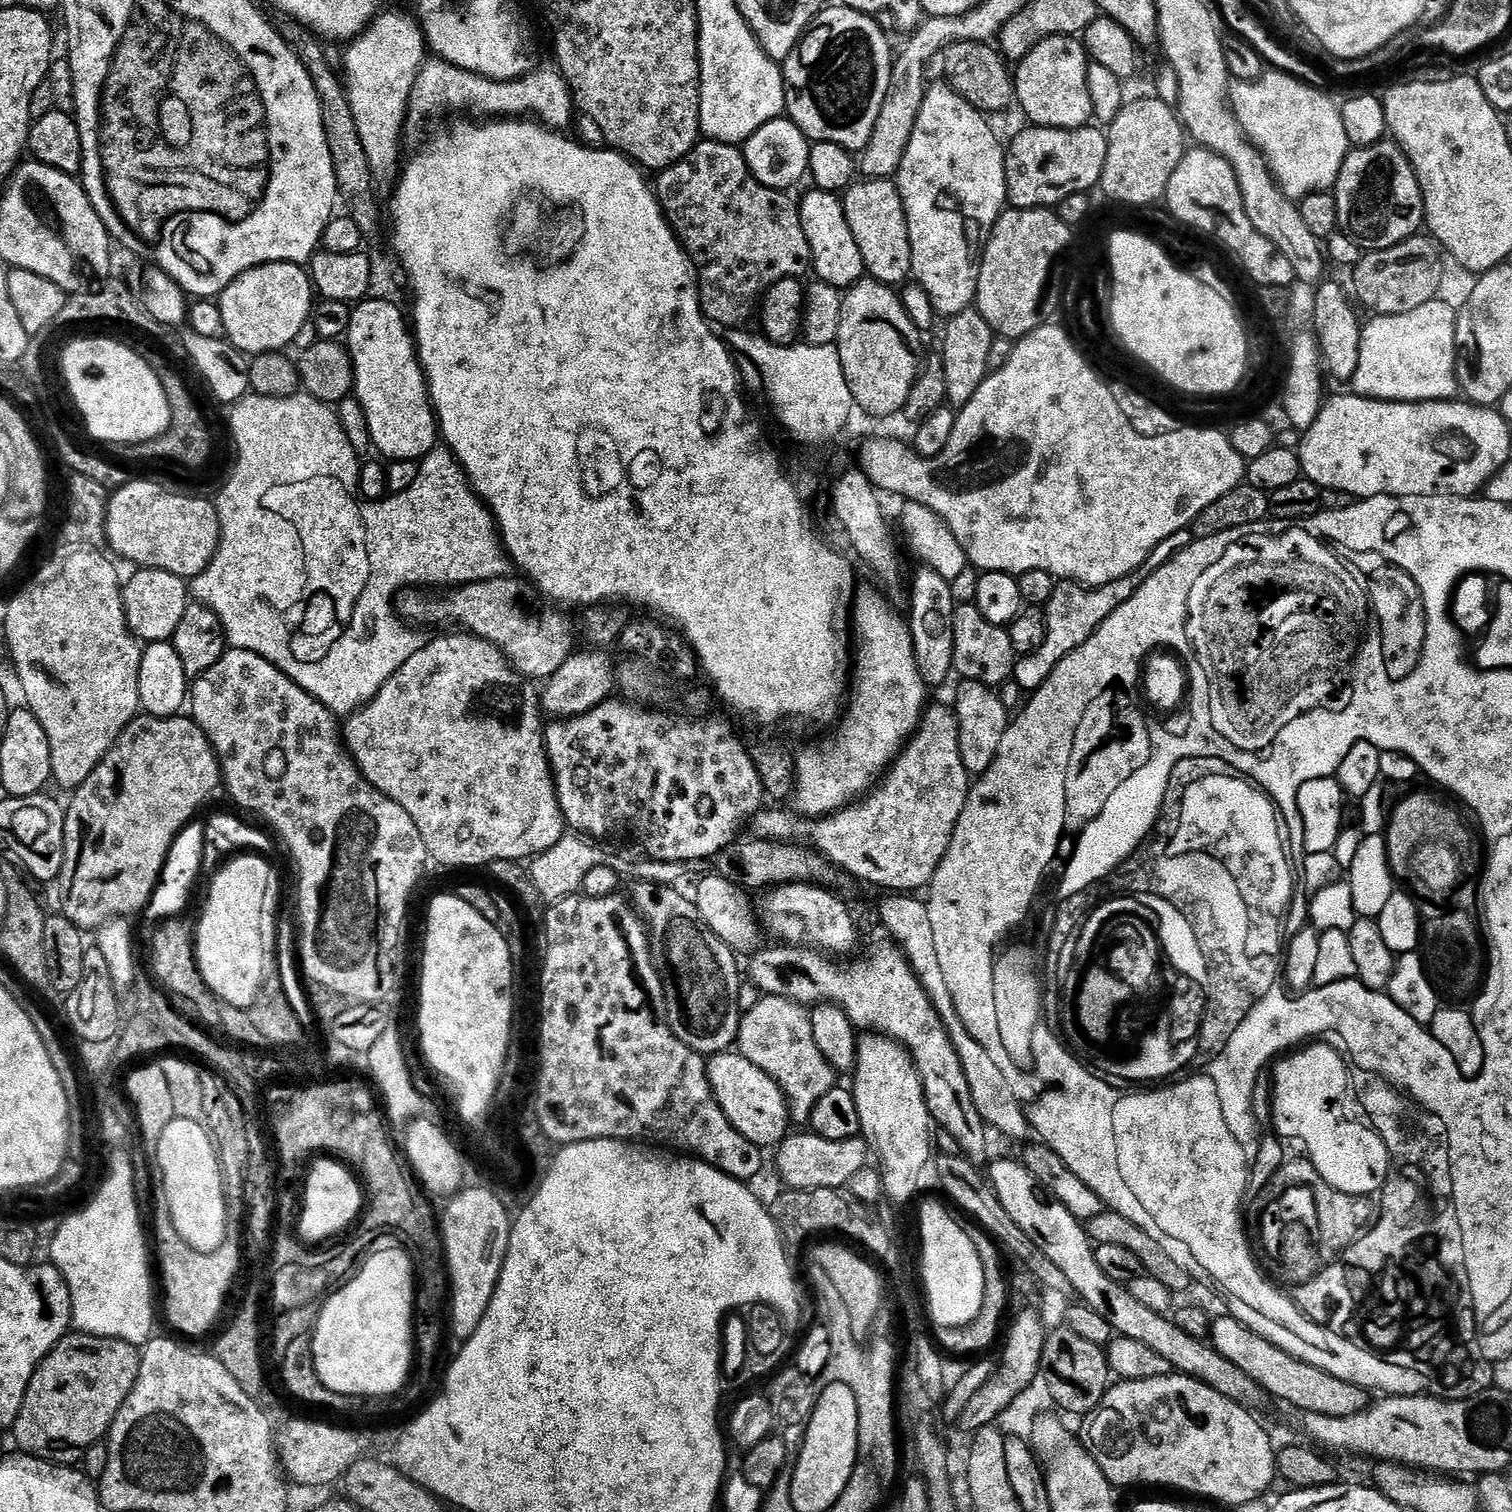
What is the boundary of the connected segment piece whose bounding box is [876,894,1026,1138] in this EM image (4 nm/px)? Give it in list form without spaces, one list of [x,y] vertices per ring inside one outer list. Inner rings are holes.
[[[890,894],[883,897],[880,903],[884,905],[884,910],[876,910],[876,912],[884,912],[882,918],[886,918],[885,922],[881,923],[881,927],[884,930],[887,928],[894,930],[894,935],[891,936],[891,939],[895,943],[900,942],[898,944],[901,951],[905,954],[912,971],[922,987],[924,987],[930,1003],[933,1004],[945,1025],[952,1045],[961,1060],[966,1080],[968,1080],[968,1086],[970,1086],[973,1111],[976,1110],[977,1114],[984,1121],[996,1128],[1002,1135],[1008,1138],[1016,1138],[1020,1134],[1020,1125],[1024,1126],[1026,1122],[1023,1109],[1017,1102],[1017,1099],[1014,1098],[1010,1086],[1007,1085],[1006,1080],[1002,1077],[1001,1068],[989,1058],[985,1049],[981,1048],[980,1043],[973,1039],[972,1035],[966,1030],[965,1024],[958,1018],[958,1014],[954,1010],[953,999],[950,998],[945,979],[942,978],[941,967],[938,966],[927,905],[921,899],[918,901],[914,898],[917,897],[908,894]]]

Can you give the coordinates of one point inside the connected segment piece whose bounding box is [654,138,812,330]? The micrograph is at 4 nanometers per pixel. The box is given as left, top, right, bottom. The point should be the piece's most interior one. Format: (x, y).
(743, 234)

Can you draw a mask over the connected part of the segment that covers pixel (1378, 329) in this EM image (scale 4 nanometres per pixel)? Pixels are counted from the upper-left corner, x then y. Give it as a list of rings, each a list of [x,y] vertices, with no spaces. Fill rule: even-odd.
[[[1436,299],[1426,302],[1423,306],[1418,306],[1415,310],[1407,311],[1406,314],[1375,315],[1372,321],[1361,327],[1358,346],[1359,360],[1350,381],[1353,393],[1370,397],[1373,400],[1406,401],[1408,403],[1449,399],[1456,390],[1454,358],[1450,353],[1443,352],[1442,344],[1438,341],[1438,330],[1453,331],[1456,318],[1456,311]]]

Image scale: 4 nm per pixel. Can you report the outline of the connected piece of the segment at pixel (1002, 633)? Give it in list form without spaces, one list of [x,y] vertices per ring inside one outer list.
[[[972,602],[959,603],[950,621],[950,637],[953,640],[952,672],[961,679],[972,680],[989,686],[997,686],[1013,675],[1018,654],[1012,645],[1007,627],[992,625],[976,609]]]

